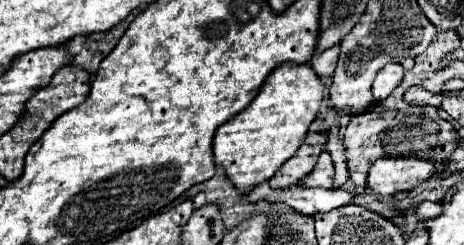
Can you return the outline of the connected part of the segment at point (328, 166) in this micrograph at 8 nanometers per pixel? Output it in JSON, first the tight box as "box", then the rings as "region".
{"box":[303,150,333,188],"region":[[[327,150],[321,152],[317,166],[313,168],[311,174],[307,174],[307,178],[303,178],[303,186],[307,188],[333,188],[333,162]]]}

